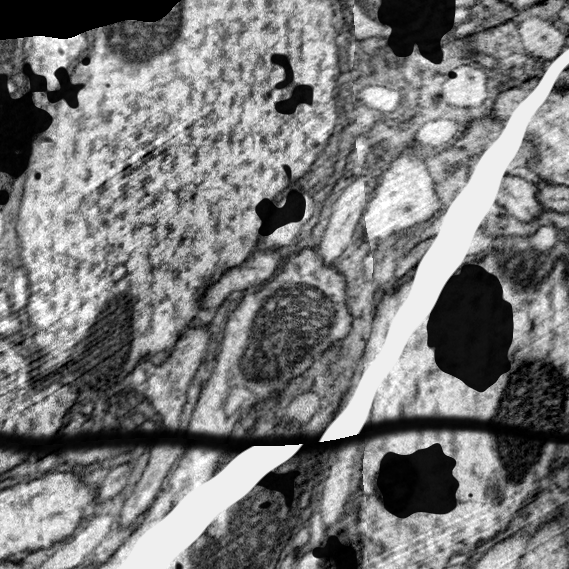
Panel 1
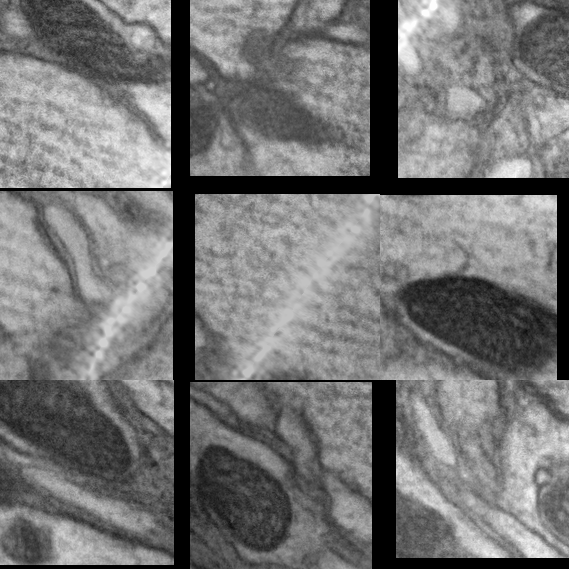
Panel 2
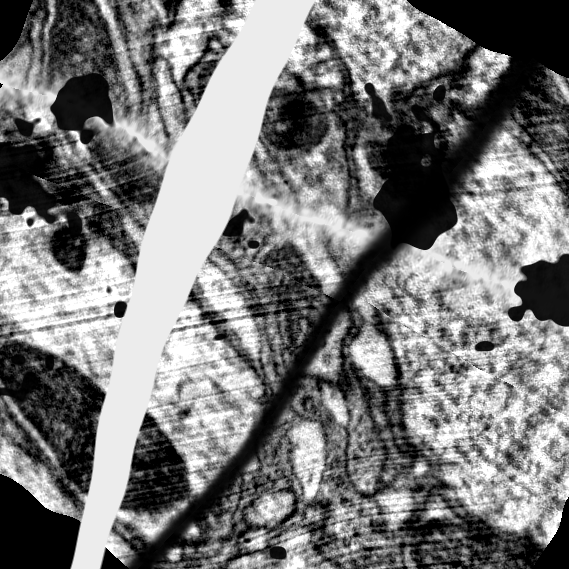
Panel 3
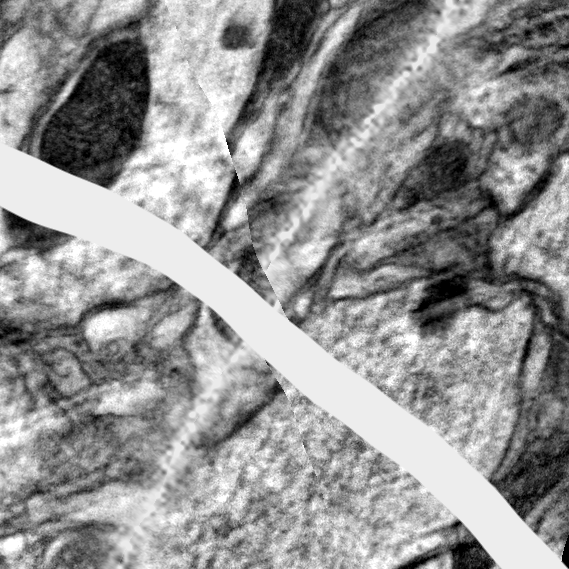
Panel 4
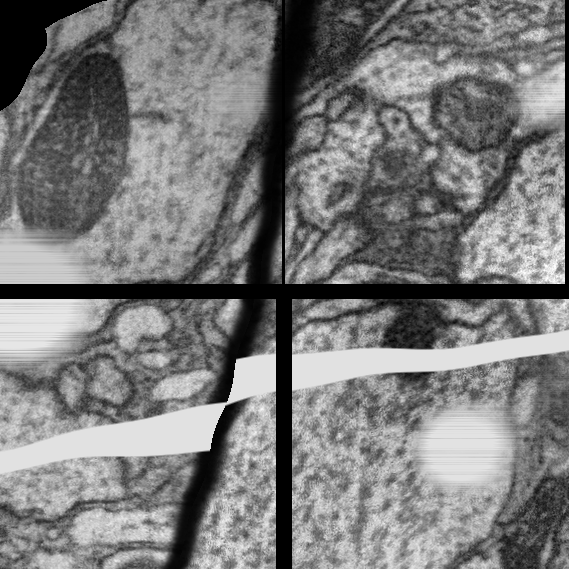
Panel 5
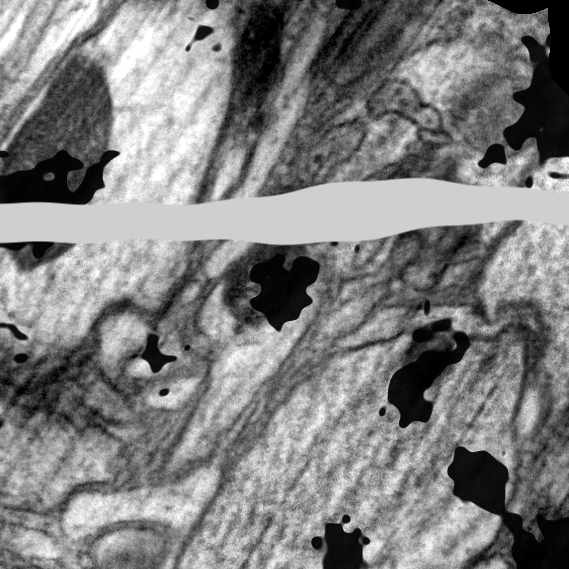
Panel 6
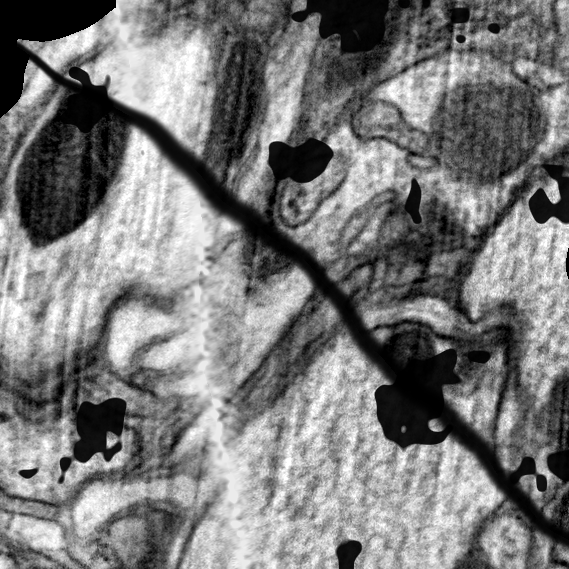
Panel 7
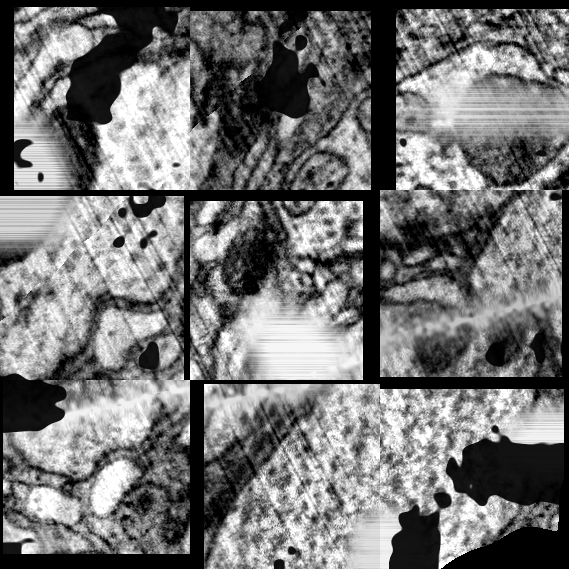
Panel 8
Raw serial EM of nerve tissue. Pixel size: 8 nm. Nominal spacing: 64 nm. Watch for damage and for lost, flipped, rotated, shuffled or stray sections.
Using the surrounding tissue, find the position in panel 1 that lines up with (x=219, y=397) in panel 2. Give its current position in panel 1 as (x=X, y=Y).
(x=190, y=374)

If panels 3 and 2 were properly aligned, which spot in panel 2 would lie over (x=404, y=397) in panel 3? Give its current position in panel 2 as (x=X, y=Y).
(x=233, y=347)

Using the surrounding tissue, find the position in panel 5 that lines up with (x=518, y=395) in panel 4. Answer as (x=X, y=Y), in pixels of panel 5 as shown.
(x=514, y=424)

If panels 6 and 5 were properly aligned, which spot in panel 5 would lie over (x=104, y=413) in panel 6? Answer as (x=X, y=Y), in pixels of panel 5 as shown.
(x=118, y=406)

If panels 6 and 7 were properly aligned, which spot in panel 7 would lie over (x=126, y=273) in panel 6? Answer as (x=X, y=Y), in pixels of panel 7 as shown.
(x=144, y=248)

